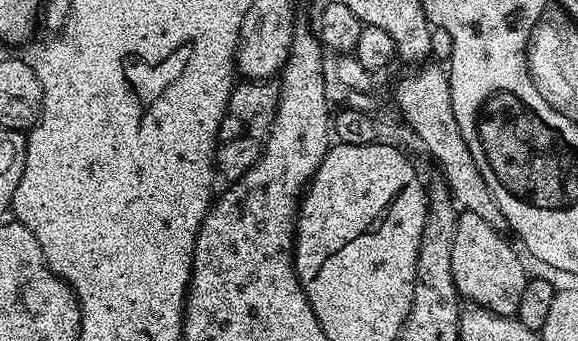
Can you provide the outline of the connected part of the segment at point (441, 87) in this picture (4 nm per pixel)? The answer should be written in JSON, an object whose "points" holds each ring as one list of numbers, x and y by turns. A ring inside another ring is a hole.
{"points":[[427,61,407,71,410,72,394,87,394,99,398,102,407,125,422,142,423,149,434,158,434,163,438,166,437,174,445,181,455,204,462,211,476,213,476,217,488,221,488,225,497,231,505,232,507,225,504,213,500,213,496,197,492,197,484,177,480,177,480,169,476,169,476,161,472,161,468,145,464,145,464,133,460,133,458,124,456,95,450,90,447,68,437,67,434,61]]}

